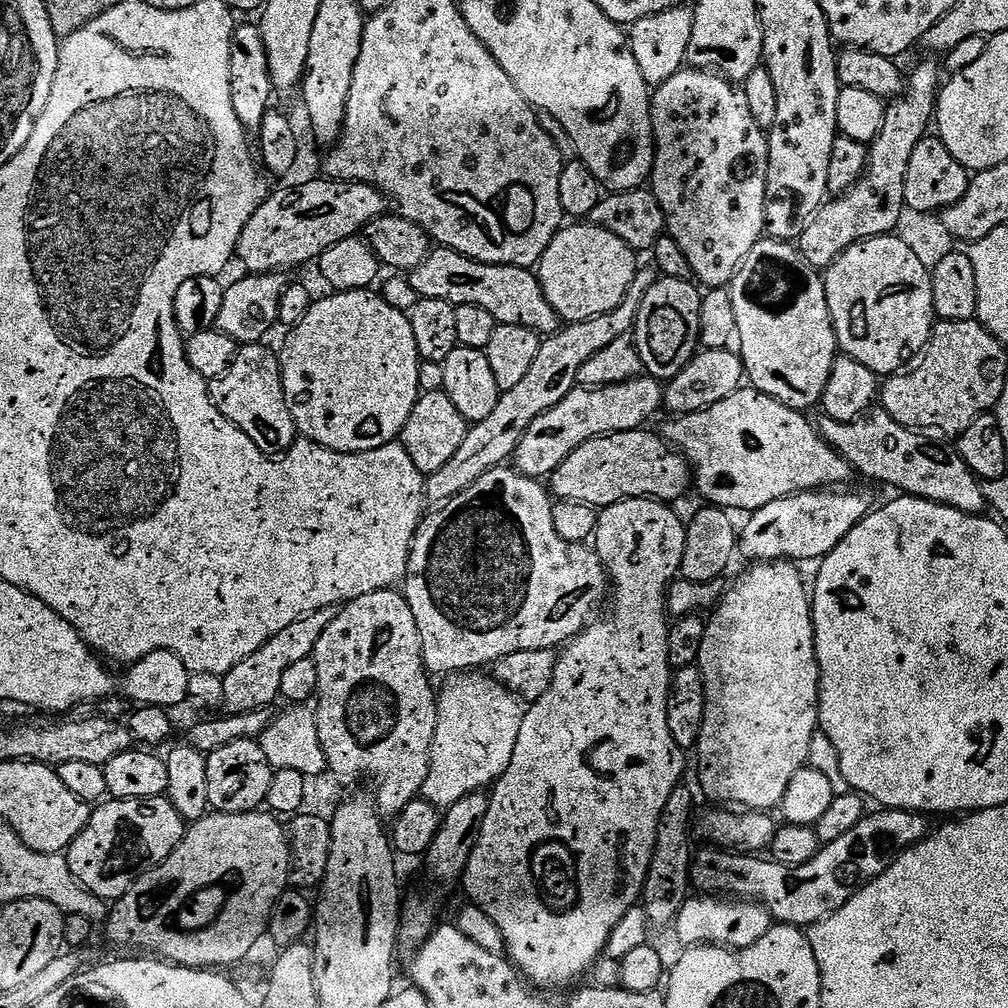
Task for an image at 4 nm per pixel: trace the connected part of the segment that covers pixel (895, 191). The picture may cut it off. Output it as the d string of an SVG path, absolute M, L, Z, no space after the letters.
M939 63L917 66L906 82L904 96L891 101L885 109L882 130L869 147L869 162L864 175L848 192L829 199L812 216L797 240L797 248L818 270L827 269L849 246L870 237L893 233L905 211L905 178L914 147L922 140L935 115L935 103L942 82Z

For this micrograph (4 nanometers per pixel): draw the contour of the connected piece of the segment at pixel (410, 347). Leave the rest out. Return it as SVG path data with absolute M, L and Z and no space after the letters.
M376 290L362 292L336 292L328 294L325 300L317 299L312 308L300 319L287 333L284 340L284 349L279 349L280 373L284 383L286 402L290 406L290 414L296 423L296 431L303 439L313 440L318 446L329 448L335 452L365 452L366 450L378 450L378 446L399 441L400 431L406 426L406 418L410 418L410 410L418 402L422 395L420 391L420 365L422 363L418 354L418 342L414 342L414 326L410 326L408 312L403 308L390 306L383 295Z

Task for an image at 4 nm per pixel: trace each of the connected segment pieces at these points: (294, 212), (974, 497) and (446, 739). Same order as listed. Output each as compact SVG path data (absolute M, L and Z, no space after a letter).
M319 179L308 180L297 188L284 188L269 200L267 197L246 222L236 251L249 273L276 274L284 270L280 268L315 261L327 248L363 233L371 220L389 211L389 201L373 184Z
M876 406L850 422L821 419L818 427L827 444L832 445L857 473L893 484L901 493L920 496L935 504L948 504L963 512L985 511L984 486L955 447L947 448L923 431L902 426L883 407Z
M465 670L453 675L449 679L452 681L438 692L438 726L422 796L441 810L458 802L458 798L466 798L466 794L491 789L510 766L514 746L518 746L525 701L499 680L484 674L480 670Z

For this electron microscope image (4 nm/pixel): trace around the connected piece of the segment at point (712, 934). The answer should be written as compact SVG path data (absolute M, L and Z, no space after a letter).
M716 894L689 895L674 921L681 945L718 944L734 949L749 948L774 927L774 917L767 904L755 898L721 898Z

